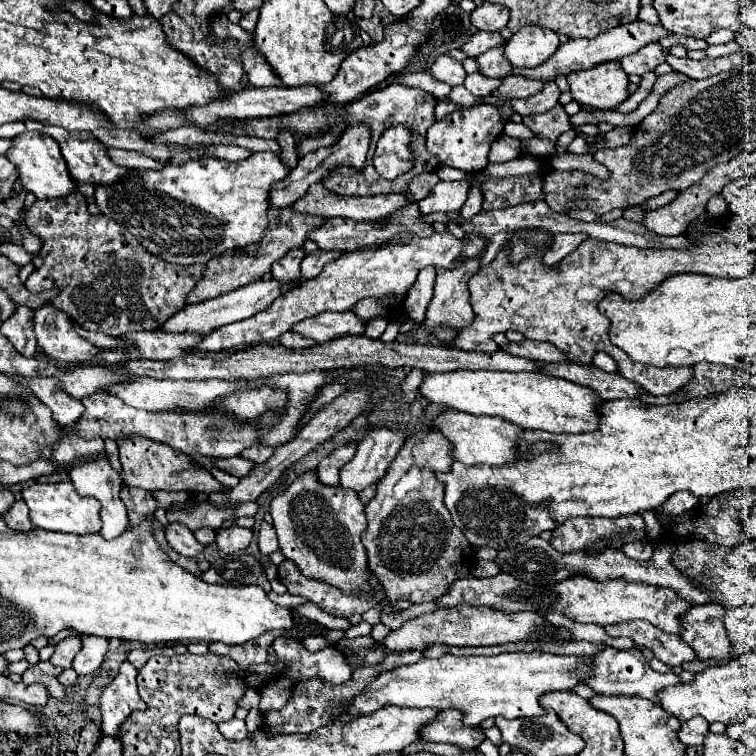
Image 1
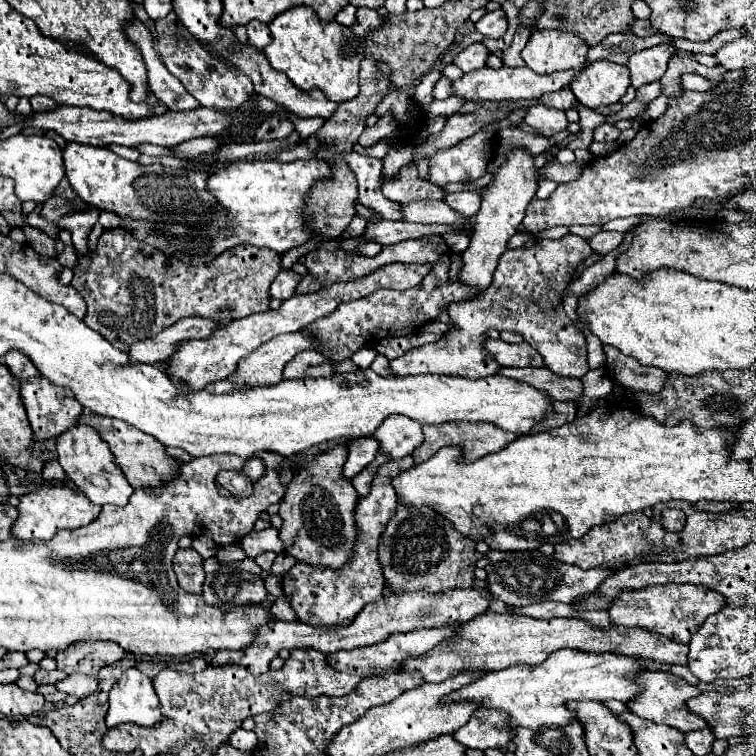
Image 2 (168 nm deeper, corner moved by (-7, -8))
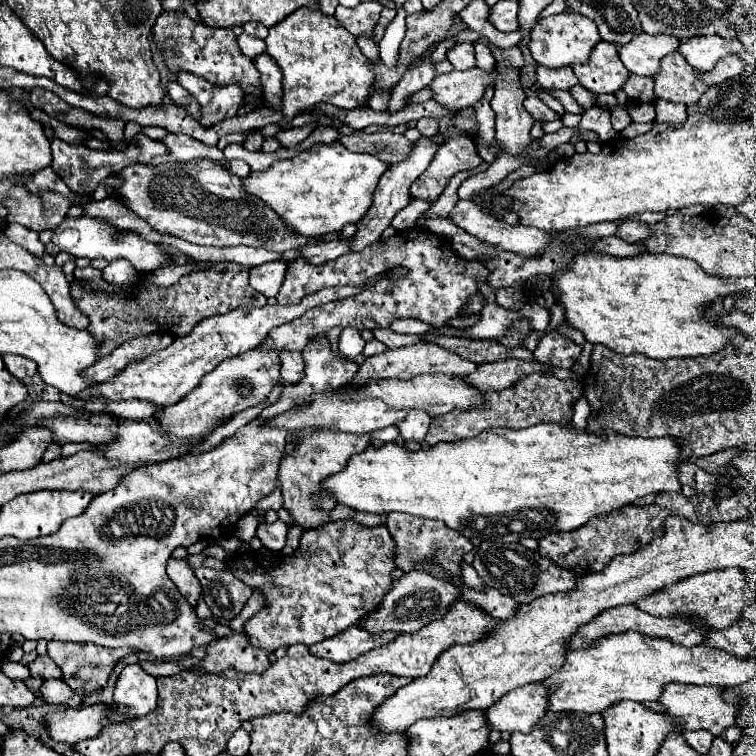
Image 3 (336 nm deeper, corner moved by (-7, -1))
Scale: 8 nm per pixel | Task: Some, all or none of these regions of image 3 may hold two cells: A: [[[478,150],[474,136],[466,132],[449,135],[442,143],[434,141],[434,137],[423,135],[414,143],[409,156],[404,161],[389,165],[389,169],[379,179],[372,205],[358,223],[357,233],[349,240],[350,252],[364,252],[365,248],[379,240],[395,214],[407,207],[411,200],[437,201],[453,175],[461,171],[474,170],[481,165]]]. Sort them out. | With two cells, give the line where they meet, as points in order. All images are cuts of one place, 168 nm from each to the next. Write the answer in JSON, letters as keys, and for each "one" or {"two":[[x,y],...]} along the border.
{"A":{"two":[[441,143],[430,162],[410,185],[408,190],[410,200]]}}

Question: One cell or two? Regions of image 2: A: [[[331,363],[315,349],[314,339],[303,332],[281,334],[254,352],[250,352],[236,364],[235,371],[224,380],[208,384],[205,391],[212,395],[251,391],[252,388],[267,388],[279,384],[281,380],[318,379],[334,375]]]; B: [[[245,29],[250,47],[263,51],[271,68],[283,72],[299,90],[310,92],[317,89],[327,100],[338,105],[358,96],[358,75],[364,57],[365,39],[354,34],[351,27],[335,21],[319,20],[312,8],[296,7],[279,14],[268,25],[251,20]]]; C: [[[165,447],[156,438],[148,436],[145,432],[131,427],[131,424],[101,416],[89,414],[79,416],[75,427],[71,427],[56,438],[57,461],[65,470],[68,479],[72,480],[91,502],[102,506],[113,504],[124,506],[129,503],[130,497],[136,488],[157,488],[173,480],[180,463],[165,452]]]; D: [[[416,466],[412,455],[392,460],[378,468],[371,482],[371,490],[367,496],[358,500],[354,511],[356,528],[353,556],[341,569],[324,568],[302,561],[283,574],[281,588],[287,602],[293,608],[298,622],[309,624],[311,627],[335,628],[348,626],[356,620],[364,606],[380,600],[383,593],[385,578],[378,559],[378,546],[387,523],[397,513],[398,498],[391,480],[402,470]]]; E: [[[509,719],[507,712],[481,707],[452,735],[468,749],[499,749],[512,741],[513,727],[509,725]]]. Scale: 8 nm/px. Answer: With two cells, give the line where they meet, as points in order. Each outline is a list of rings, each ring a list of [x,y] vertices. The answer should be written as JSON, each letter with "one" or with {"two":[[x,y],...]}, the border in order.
{"A":{"two":[[314,349],[310,348],[299,351],[284,366],[284,378]]},"B":{"two":[[268,25],[271,39],[261,50]]},"C":{"two":[[77,424],[88,424],[95,431],[106,444],[113,462],[122,471],[133,489]]},"D":"one","E":"one"}

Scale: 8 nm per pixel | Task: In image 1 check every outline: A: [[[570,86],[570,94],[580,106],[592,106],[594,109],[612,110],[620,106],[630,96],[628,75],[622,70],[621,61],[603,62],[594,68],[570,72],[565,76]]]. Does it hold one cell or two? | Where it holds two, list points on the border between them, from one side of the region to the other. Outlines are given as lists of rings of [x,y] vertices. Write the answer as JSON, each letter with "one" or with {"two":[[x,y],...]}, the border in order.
{"A":"one"}

